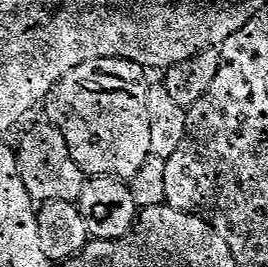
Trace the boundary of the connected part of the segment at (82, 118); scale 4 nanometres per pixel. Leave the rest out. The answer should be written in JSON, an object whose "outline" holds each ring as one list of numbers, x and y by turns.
{"outline":[[92,60,75,66,54,86,43,101,44,119,63,134,69,156,86,177,111,176,115,180,128,182,150,160,151,138,147,135,147,94,144,84,146,73,128,60]]}

